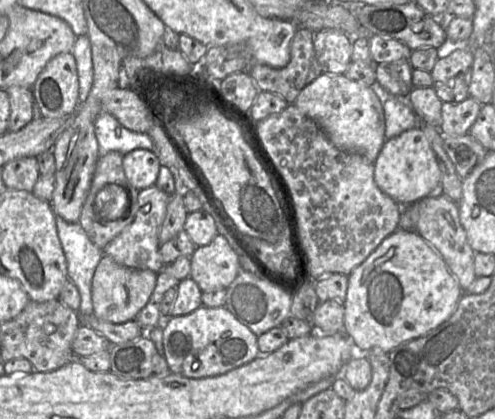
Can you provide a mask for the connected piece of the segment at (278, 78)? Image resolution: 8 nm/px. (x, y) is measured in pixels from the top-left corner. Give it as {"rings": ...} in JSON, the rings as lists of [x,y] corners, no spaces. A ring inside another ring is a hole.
{"rings":[[[299,28],[290,44],[290,61],[283,68],[273,68],[263,64],[251,65],[247,72],[260,91],[269,91],[282,96],[289,104],[294,104],[302,89],[318,78],[323,72],[316,58],[314,49],[315,33]]]}

